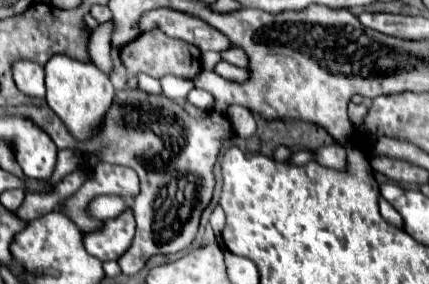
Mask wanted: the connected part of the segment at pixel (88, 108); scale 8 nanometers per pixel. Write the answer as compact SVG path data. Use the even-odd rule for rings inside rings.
M55 54L49 64L45 64L45 88L45 100L49 108L65 122L65 126L77 140L93 138L115 96L109 74L99 70L93 62L81 62L63 54Z

